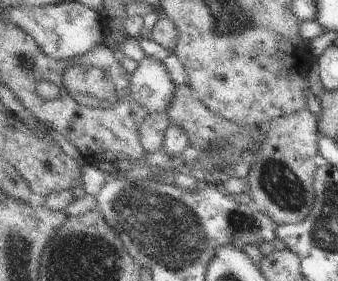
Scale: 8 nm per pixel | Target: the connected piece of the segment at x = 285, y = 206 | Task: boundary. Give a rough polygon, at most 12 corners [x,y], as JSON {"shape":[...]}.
{"shape":[[275,119],[252,164],[253,206],[278,225],[315,205],[318,120]]}

